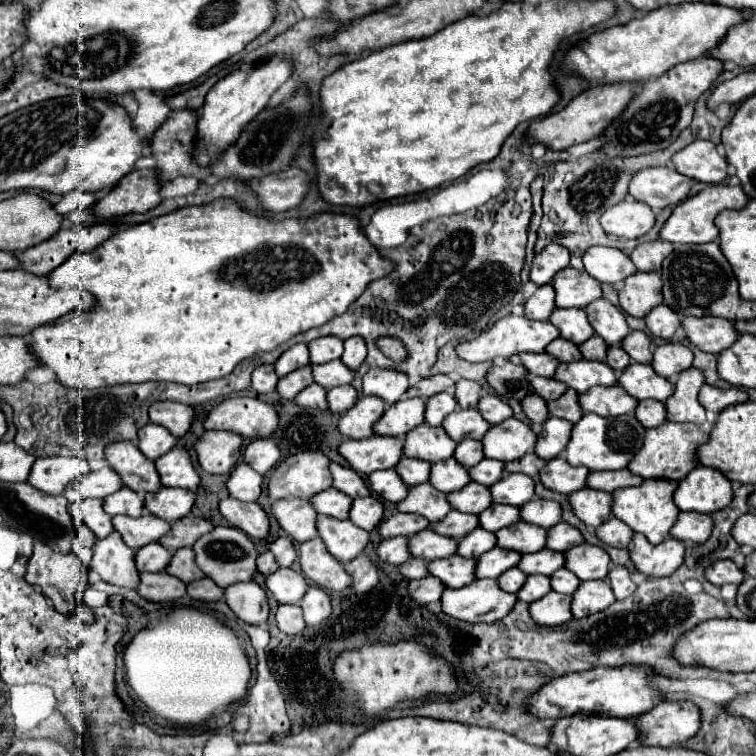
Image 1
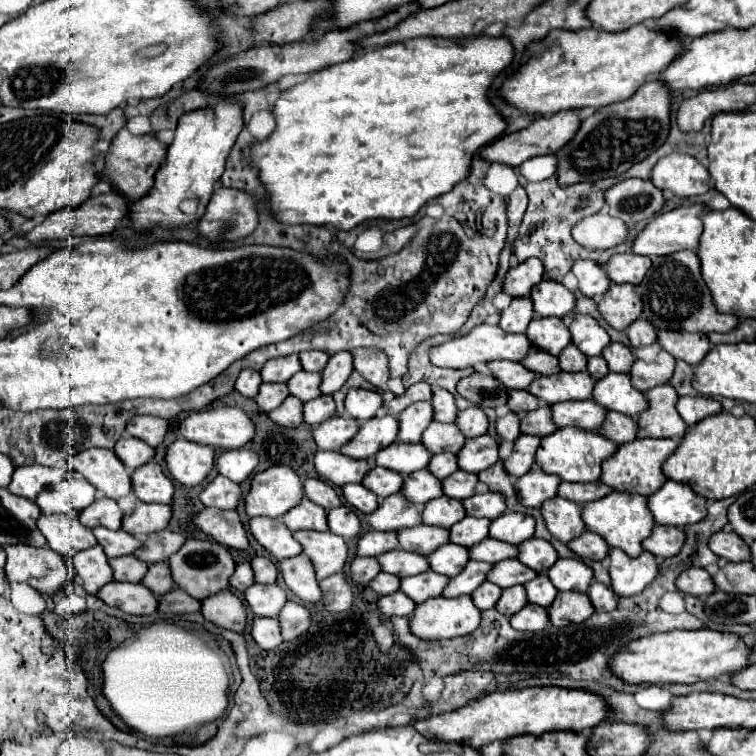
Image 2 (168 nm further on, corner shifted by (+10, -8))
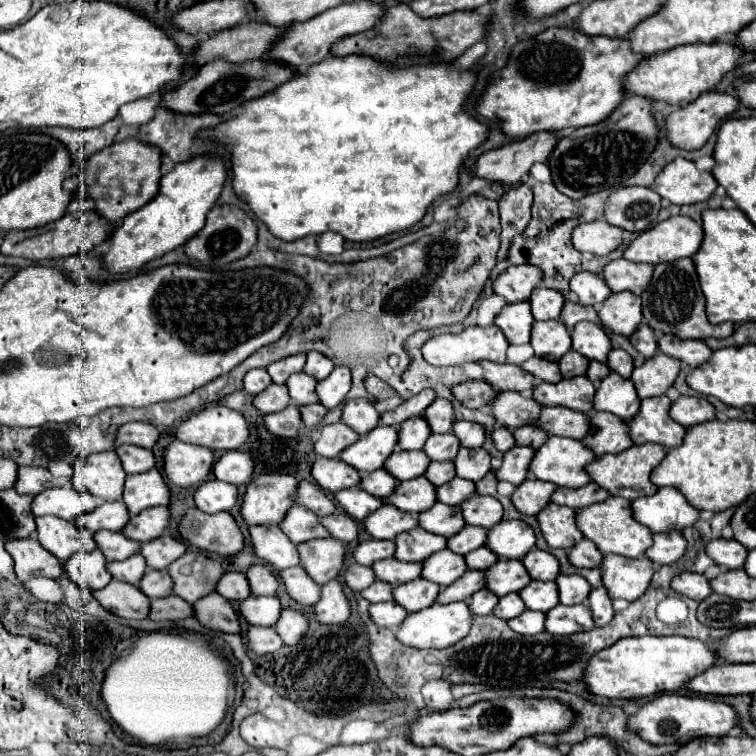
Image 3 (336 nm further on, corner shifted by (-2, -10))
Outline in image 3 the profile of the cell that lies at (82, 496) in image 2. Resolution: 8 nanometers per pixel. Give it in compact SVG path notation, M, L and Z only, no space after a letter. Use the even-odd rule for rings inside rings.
M66 484L62 488L50 488L40 492L32 502L32 514L34 516L52 514L72 522L96 506L98 500L94 496L82 494L76 488L72 488L72 484Z

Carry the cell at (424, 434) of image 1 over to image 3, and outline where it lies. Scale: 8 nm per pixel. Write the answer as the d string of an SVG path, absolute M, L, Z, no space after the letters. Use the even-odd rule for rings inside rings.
M396 450L388 460L384 462L384 470L392 474L398 482L412 480L424 474L424 468L428 468L430 460L424 456L424 452L408 452L408 450Z

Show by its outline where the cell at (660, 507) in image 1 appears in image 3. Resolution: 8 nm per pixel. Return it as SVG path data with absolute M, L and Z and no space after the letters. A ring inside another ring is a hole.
M608 498L600 504L592 504L584 510L576 512L576 526L588 538L590 542L596 544L596 548L602 554L620 554L626 558L638 558L642 556L644 550L652 546L652 532L648 532L644 526L636 524L632 520L632 506L628 500L620 498Z

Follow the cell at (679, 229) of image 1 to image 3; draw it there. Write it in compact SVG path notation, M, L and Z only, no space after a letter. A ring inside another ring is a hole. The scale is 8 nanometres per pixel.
M672 216L642 232L626 250L624 258L638 264L674 262L696 254L702 228L688 216Z

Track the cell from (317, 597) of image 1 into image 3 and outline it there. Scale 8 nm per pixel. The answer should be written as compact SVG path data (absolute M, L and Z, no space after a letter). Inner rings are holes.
M288 608L280 612L280 618L274 628L286 646L296 646L302 634L308 630L308 620L300 612Z

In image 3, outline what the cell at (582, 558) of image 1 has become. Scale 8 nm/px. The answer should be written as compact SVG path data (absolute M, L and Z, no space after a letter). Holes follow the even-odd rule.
M560 574L556 578L556 584L558 584L558 594L560 594L560 604L574 606L574 604L586 604L588 602L590 584L582 576Z

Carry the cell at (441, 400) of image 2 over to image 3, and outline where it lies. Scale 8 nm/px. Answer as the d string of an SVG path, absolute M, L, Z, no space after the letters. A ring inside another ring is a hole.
M434 400L426 410L424 410L424 420L428 422L432 434L444 434L452 430L454 424L454 410L448 400Z

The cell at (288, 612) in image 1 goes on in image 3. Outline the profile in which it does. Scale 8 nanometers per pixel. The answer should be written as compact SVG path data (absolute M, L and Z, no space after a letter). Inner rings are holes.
M256 626L248 628L248 646L258 656L276 652L278 648L282 648L282 644L284 642L280 640L280 636L276 636L274 628L256 628Z

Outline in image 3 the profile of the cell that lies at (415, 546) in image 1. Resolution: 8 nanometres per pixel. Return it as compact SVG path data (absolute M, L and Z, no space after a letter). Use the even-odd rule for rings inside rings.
M386 558L386 560L372 564L372 570L376 574L376 580L388 582L392 586L420 578L420 562L412 564L412 562L400 562L394 558Z

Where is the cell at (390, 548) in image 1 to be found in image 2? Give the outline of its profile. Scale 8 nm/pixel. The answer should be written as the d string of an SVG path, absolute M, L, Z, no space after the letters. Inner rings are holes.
M358 556L350 564L350 576L356 584L368 584L376 578L376 574L380 574L380 562L374 556Z

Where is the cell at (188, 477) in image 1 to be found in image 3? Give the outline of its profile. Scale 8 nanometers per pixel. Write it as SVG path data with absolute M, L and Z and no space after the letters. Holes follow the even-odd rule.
M152 468L150 472L126 476L124 504L130 514L138 514L144 508L152 506L168 506L168 502L170 490L156 468Z

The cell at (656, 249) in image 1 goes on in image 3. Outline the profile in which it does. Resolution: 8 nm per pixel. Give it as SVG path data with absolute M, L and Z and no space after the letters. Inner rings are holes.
M618 258L604 266L602 276L614 294L624 292L624 290L632 294L640 294L644 292L644 288L648 288L648 280L652 278L652 266L632 264L624 258Z

